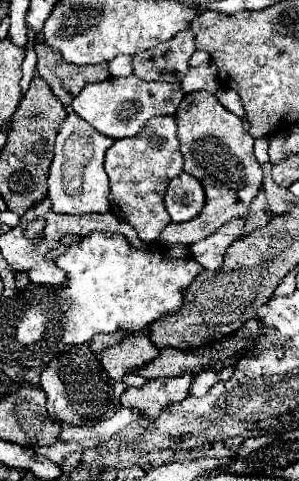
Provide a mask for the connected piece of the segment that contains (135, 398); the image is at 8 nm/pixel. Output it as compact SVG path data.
M192 376L154 378L140 388L126 388L120 396L120 404L138 410L146 418L158 418L166 406L182 402L188 396L190 382Z

